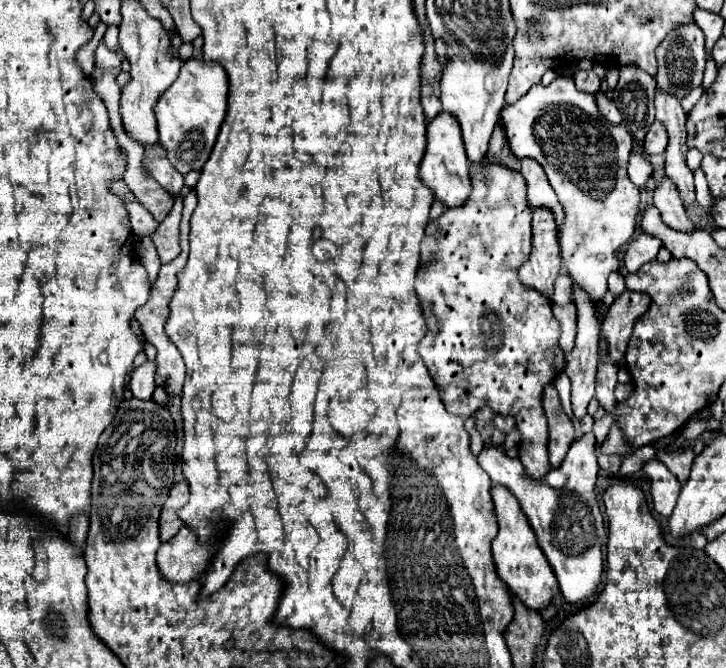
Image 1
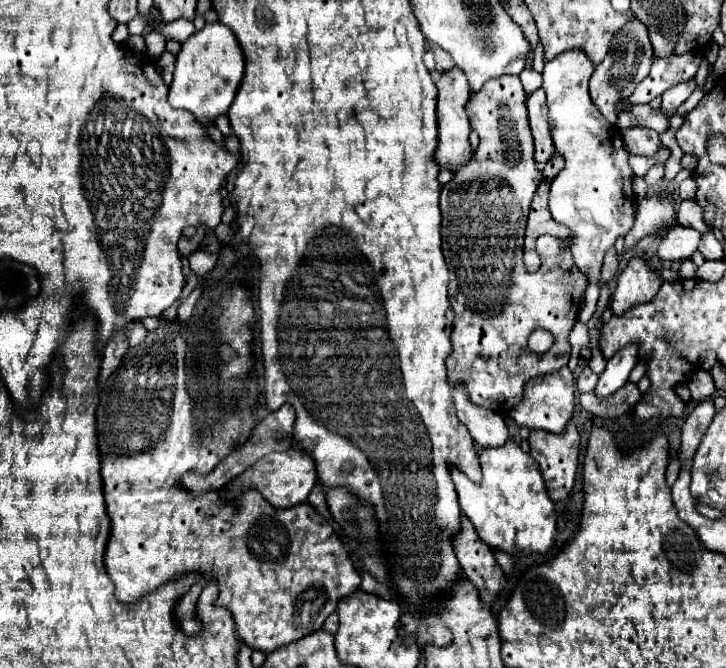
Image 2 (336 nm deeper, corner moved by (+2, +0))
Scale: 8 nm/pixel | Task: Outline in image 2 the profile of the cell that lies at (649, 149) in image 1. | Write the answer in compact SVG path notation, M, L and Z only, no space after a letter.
M690 79L690 81L686 81L686 83L680 83L680 85L672 87L672 89L668 89L668 91L662 95L662 111L664 111L666 115L672 115L674 109L676 109L678 105L682 105L682 103L692 95L692 91L694 91L696 87L698 87L696 81Z

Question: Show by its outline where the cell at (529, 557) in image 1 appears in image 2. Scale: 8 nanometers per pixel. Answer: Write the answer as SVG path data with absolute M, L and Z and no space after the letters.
M514 439L496 449L482 449L478 459L482 469L480 483L470 481L458 467L450 467L450 475L456 485L460 509L470 517L482 541L506 553L546 553L556 535L556 511L538 463Z

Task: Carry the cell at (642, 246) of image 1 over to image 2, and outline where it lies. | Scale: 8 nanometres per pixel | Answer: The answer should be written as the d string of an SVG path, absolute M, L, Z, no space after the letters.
M690 227L674 229L674 233L666 233L666 237L660 239L658 257L662 261L684 261L684 259L690 259L692 253L698 247L700 237L702 235L696 229L690 229Z

